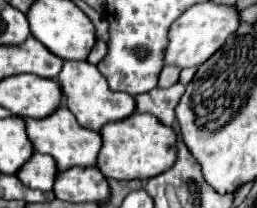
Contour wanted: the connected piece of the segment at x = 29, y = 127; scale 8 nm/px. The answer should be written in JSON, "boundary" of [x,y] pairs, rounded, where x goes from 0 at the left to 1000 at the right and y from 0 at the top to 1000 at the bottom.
{"boundary":[[[226,510],[226,529],[210,529],[179,567],[156,567],[156,577],[93,567],[93,587],[101,587],[101,635],[109,635],[109,663],[132,702],[132,721],[163,731],[163,740],[195,740],[218,769],[218,808],[233,827],[265,817],[280,798],[366,798],[381,721],[397,702],[397,663],[381,635],[311,606],[296,587],[288,548],[272,548],[272,529],[257,510]]]}

